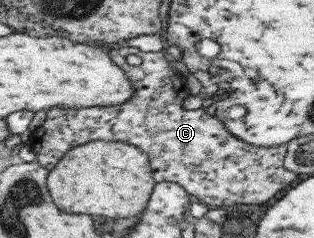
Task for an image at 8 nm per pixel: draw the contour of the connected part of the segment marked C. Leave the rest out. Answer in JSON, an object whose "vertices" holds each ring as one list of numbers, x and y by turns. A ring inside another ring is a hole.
{"vertices":[[127,44,125,46,120,46,118,49,107,49,107,53,109,54,110,60,119,66,119,69,122,69,122,72,131,80,131,85,133,86,133,95,127,102,123,102,122,104,115,104,114,106,89,106,86,110,50,110,48,114,46,114,46,120,39,128,27,137,27,146,30,147,32,152,34,152,35,158,38,161,37,164,43,166,47,171,49,171,56,162,58,162,58,158,66,152,66,150,70,150,70,148,74,148,74,146,78,146,78,144,84,144,84,142,92,142,96,140,102,141,115,141,115,142,124,142,130,146,134,146,138,148,143,154,146,154,148,158,149,167,151,170,152,179,154,179,154,183,158,182,166,182,166,183,175,183,178,186,182,187,190,198,193,201,203,203,205,206,210,207,225,207,225,206,234,206,234,204,262,204,266,202,266,200,272,198,276,194,276,192,282,190,282,188,286,187,286,185,290,184,295,180,298,176,295,172,290,172,283,167,283,158,286,154,286,146,278,145,274,147,254,147,252,145,248,145,248,143,244,141,240,141,240,139,230,135,222,122,216,119,216,116,208,116,205,114,203,108,195,109,195,110,185,110,182,108,182,101,189,95,188,89,185,88,185,79,179,75,179,73,175,73,171,69,171,63,169,60,165,60,166,54,164,50,158,52,142,52,135,47,130,47],[128,54,136,54,141,58,141,63,137,66,132,66,126,63,126,56]]}

